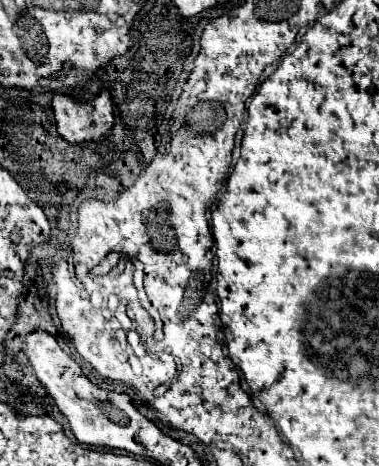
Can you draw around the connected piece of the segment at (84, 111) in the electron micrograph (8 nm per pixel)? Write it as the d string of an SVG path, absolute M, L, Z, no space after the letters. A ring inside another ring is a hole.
M101 91L95 99L79 105L73 97L55 93L53 111L57 119L57 131L71 145L85 145L103 141L113 127L113 111L109 91Z

